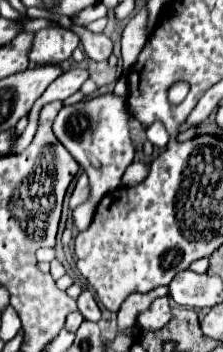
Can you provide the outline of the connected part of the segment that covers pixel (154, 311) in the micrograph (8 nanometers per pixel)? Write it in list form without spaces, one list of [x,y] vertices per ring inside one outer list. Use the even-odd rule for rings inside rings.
[[[166,295],[153,301],[151,309],[139,317],[139,325],[145,331],[155,331],[155,329],[161,329],[163,325],[167,325],[169,319],[171,319],[171,307],[169,297]]]

